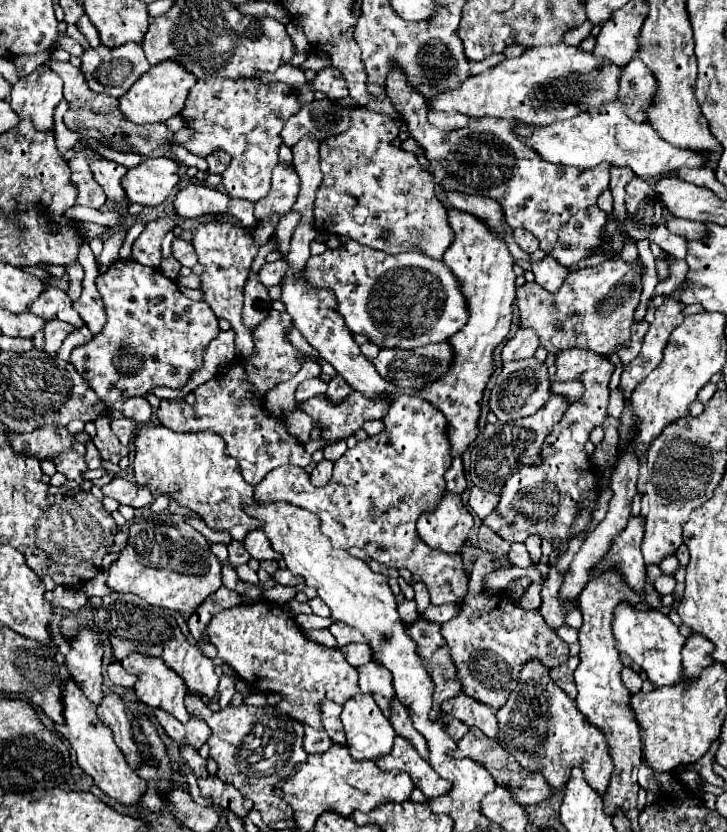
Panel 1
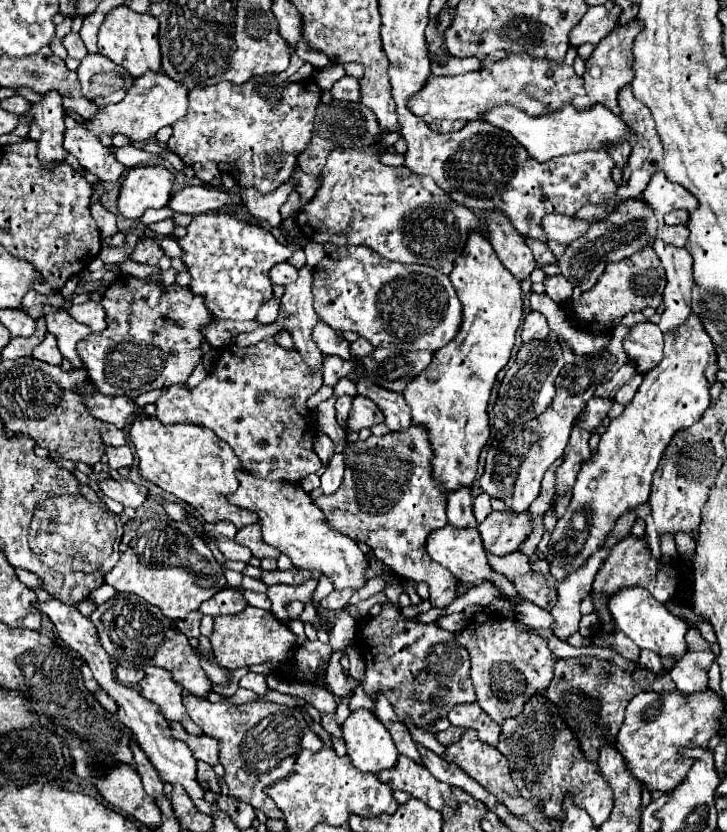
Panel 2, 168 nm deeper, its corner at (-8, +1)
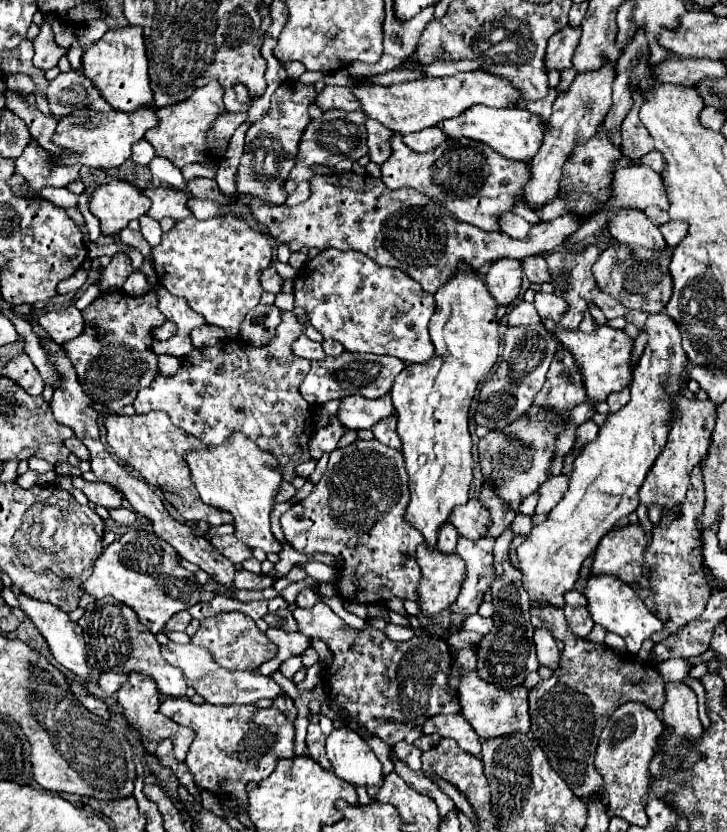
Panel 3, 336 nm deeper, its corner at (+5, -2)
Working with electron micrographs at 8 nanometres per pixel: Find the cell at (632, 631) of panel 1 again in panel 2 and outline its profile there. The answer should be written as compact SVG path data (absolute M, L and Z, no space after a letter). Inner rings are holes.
M627 587L617 591L609 601L609 611L617 623L617 629L623 631L639 649L651 649L659 657L681 659L687 655L687 623L671 615L663 603L659 603L647 589L641 587Z

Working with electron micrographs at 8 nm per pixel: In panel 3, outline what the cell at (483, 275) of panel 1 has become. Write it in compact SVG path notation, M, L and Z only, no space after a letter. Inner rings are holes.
M458 272L444 288L440 288L440 292L436 292L436 312L432 314L430 322L428 322L428 330L430 330L430 340L436 348L434 352L434 358L424 362L424 364L408 364L400 374L398 378L394 380L394 386L392 386L392 402L394 402L394 408L396 408L396 414L398 414L398 436L402 440L402 456L404 456L404 464L406 464L406 472L408 472L408 488L410 488L410 502L408 502L408 508L404 512L404 520L408 524L412 524L416 530L422 532L424 536L424 544L428 550L432 550L436 546L436 540L438 540L438 530L442 524L448 522L448 516L450 512L460 506L460 504L466 504L468 502L468 486L472 482L472 440L470 440L470 432L468 432L468 410L470 410L470 402L478 390L478 384L490 374L492 366L496 364L496 358L498 358L498 346L500 346L500 338L498 338L498 322L494 318L494 312L496 312L496 300L492 300L492 296L488 296L488 290L484 288L484 282L480 280L480 276L472 276L472 272Z

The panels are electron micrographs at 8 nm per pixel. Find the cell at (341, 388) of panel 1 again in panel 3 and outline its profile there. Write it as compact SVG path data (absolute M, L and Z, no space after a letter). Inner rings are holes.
M332 418L326 428L322 428L320 432L314 432L314 436L310 440L310 456L314 460L318 460L322 454L326 454L326 452L330 454L336 448L342 434L344 434L344 426L340 424L338 418Z

